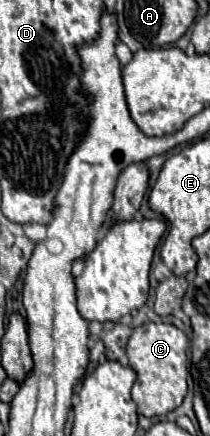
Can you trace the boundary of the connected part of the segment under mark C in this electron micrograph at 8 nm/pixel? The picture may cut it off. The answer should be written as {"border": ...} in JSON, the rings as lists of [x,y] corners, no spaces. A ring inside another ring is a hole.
{"border":[[[147,323],[133,329],[127,343],[129,367],[137,373],[133,385],[133,401],[137,403],[139,415],[167,415],[183,403],[187,393],[187,335],[175,325],[167,323]]]}

